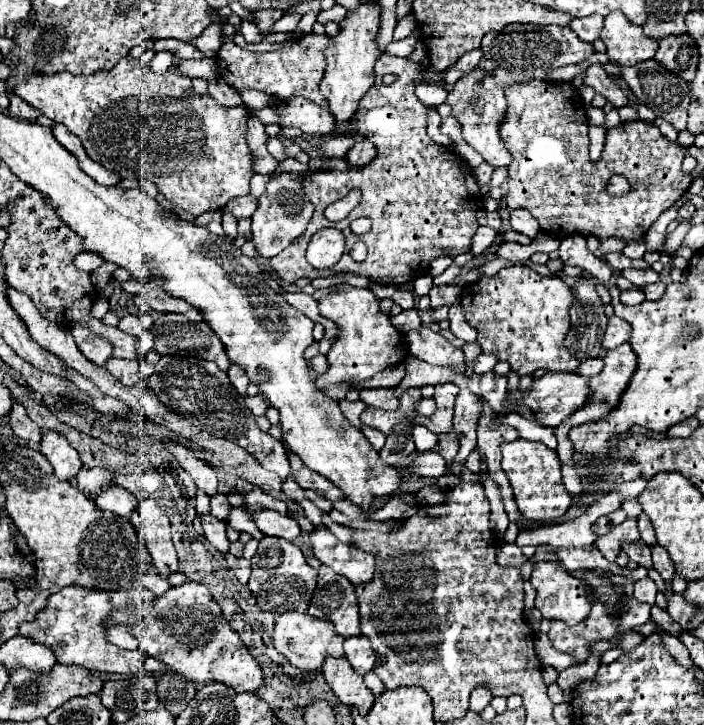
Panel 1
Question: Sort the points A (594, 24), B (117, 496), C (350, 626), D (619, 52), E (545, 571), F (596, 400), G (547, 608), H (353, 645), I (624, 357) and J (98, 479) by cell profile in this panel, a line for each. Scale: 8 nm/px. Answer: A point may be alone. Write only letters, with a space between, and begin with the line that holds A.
A
B
C
D
E G
F I
H
J

